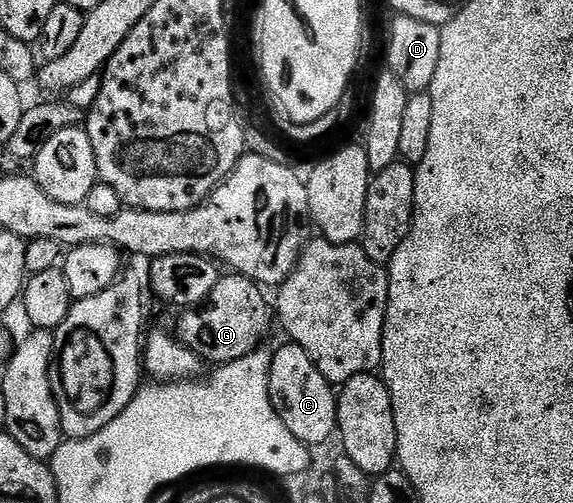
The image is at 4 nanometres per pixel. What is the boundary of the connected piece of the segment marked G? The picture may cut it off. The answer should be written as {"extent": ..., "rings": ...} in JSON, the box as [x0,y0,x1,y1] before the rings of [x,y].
{"extent":[176,274,272,366],"rings":[[[226,274],[219,279],[218,285],[212,290],[212,294],[206,299],[206,303],[199,304],[189,310],[183,311],[178,320],[178,332],[176,339],[185,348],[191,348],[197,356],[201,356],[203,361],[217,366],[227,364],[233,360],[239,360],[254,352],[263,343],[262,340],[270,332],[270,320],[272,324],[272,304],[266,301],[266,296],[261,287],[255,284],[246,276],[237,274]]]}

